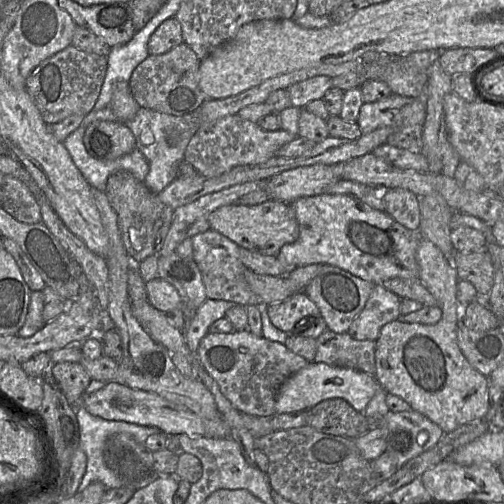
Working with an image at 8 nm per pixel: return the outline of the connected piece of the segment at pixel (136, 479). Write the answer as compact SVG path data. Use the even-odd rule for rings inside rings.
M119 433L109 437L104 447L105 464L127 488L140 489L160 477L154 469L152 454L153 452L148 450L145 444L136 442L126 433Z

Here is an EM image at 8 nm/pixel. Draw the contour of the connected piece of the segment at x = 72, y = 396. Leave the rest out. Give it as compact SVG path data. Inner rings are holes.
M63 362L51 366L55 383L73 407L83 406L84 393L91 378L80 363Z

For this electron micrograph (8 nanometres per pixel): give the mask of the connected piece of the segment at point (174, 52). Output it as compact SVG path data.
M185 42L164 54L149 54L131 74L128 81L131 93L141 107L176 116L193 112L206 100L199 86L201 62Z

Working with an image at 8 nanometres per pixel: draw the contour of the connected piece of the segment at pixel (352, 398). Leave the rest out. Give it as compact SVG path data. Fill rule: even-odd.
M311 362L286 379L281 385L276 396L275 413L285 414L307 410L319 402L331 398L342 398L355 410L364 412L380 388L379 382L373 375L352 368Z

